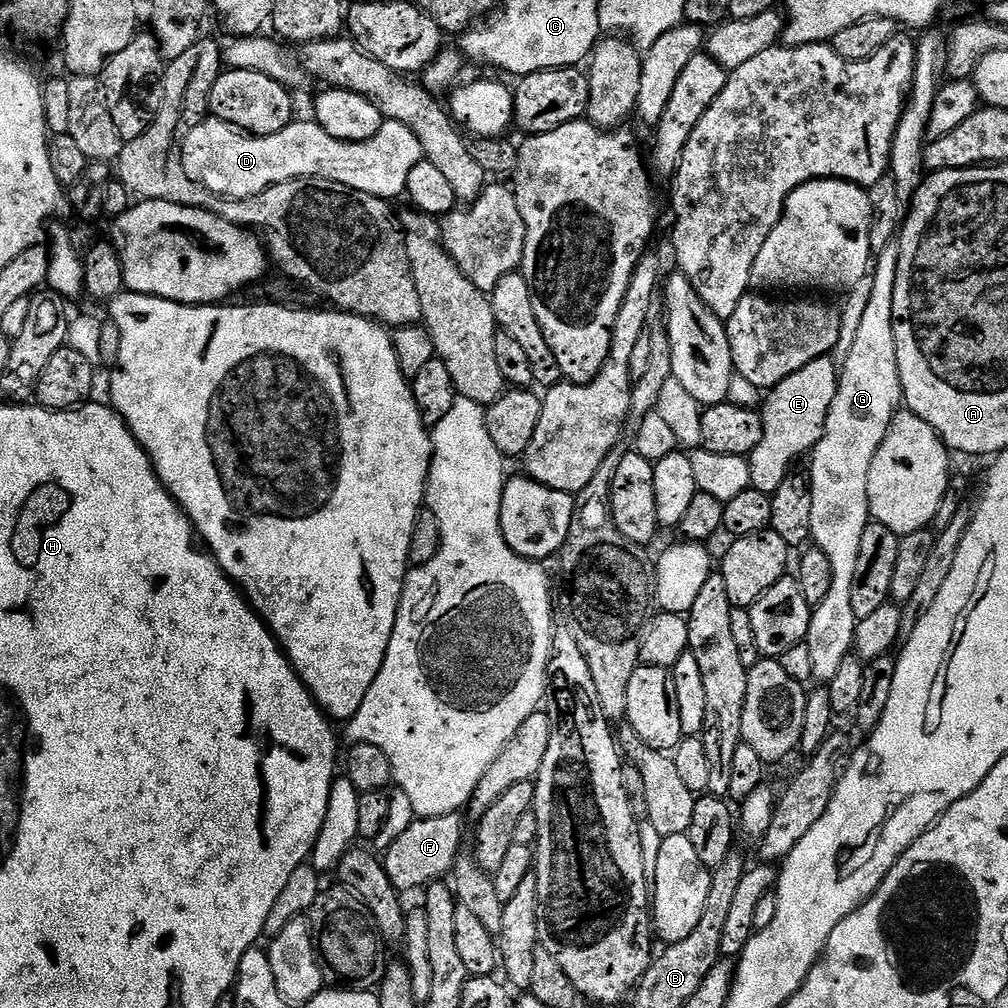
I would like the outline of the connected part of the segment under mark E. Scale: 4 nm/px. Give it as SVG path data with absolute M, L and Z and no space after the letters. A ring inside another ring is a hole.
M831 355L819 356L767 393L762 404L764 413L758 416L758 439L751 445L752 456L747 457L753 489L767 494L776 492L793 471L792 463L799 456L807 457L822 438L838 379L838 364L832 359Z

